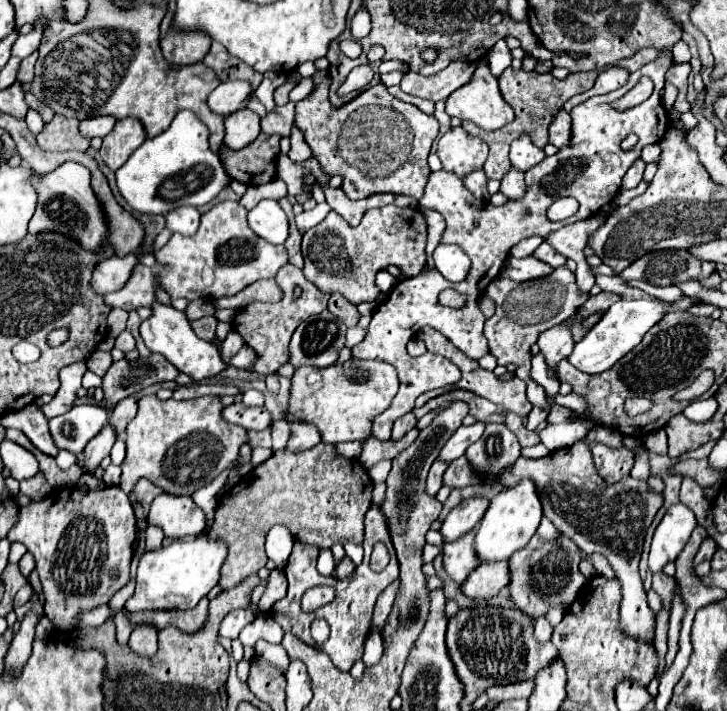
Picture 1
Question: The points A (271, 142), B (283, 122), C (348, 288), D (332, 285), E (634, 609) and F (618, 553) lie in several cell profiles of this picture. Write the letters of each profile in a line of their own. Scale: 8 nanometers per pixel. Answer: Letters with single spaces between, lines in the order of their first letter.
A
B
C D
E F

